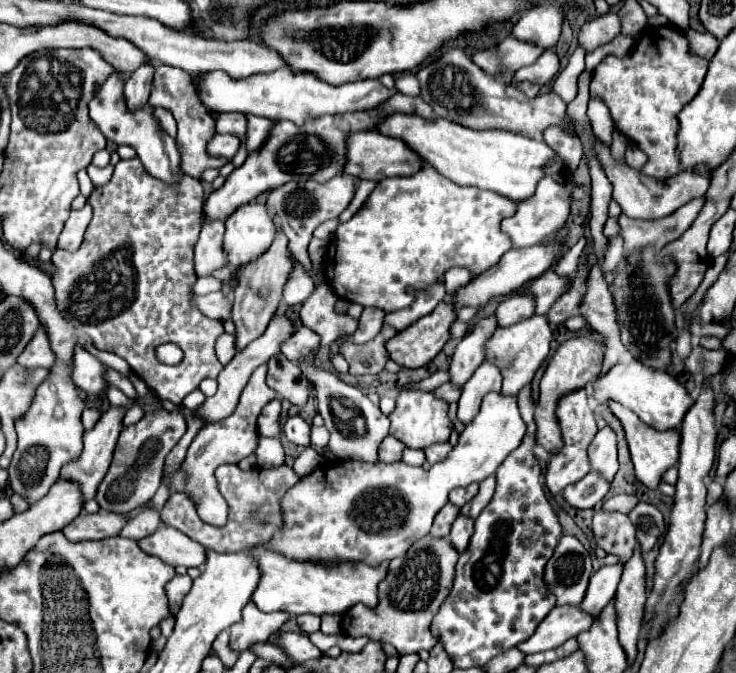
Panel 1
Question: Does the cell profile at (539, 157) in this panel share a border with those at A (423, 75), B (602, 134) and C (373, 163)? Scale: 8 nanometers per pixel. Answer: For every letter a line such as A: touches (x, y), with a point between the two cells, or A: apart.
A: touches (485, 129)
B: apart
C: touches (402, 141)

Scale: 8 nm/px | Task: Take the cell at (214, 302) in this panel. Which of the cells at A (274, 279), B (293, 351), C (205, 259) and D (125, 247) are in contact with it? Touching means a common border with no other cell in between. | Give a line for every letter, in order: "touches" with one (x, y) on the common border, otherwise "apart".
A: touches (230, 308)
B: apart
C: apart
D: touches (200, 310)

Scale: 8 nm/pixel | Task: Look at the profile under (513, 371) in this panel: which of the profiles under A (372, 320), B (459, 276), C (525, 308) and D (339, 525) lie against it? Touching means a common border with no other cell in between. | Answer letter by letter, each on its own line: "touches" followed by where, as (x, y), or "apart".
A: apart
B: apart
C: touches (517, 321)
D: touches (508, 393)

